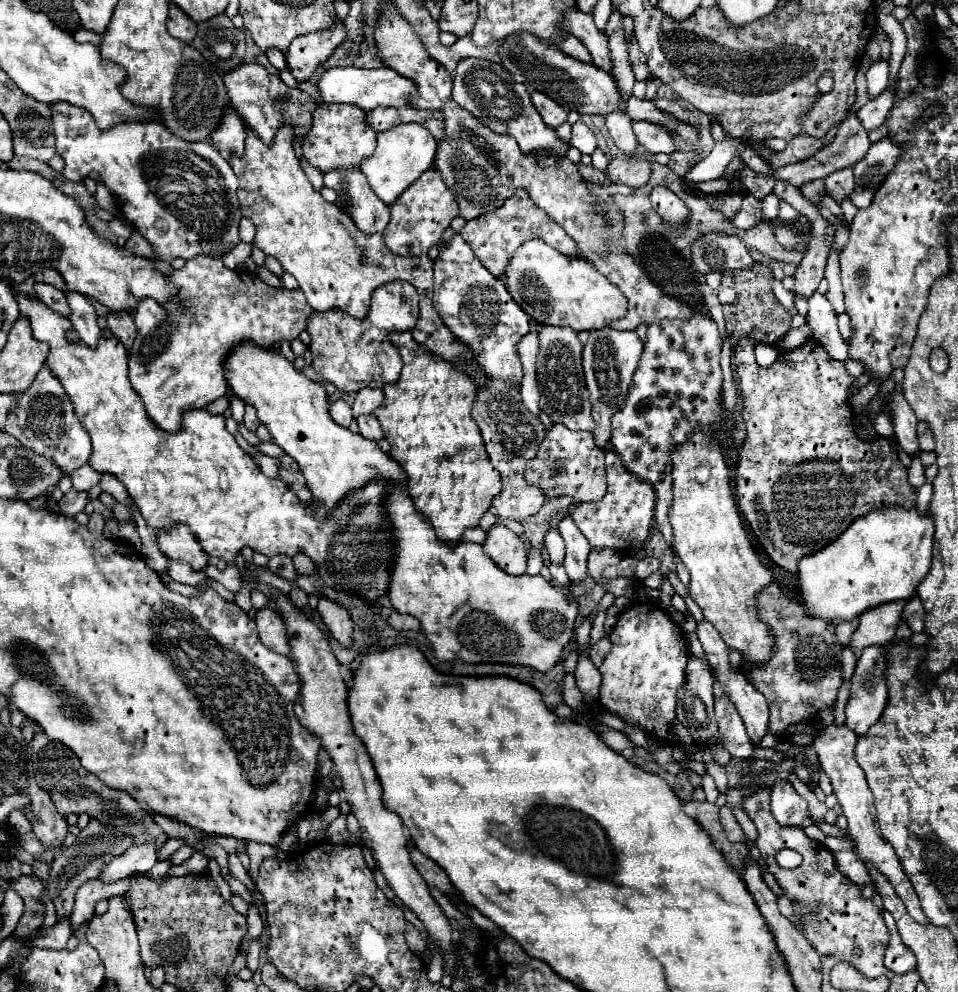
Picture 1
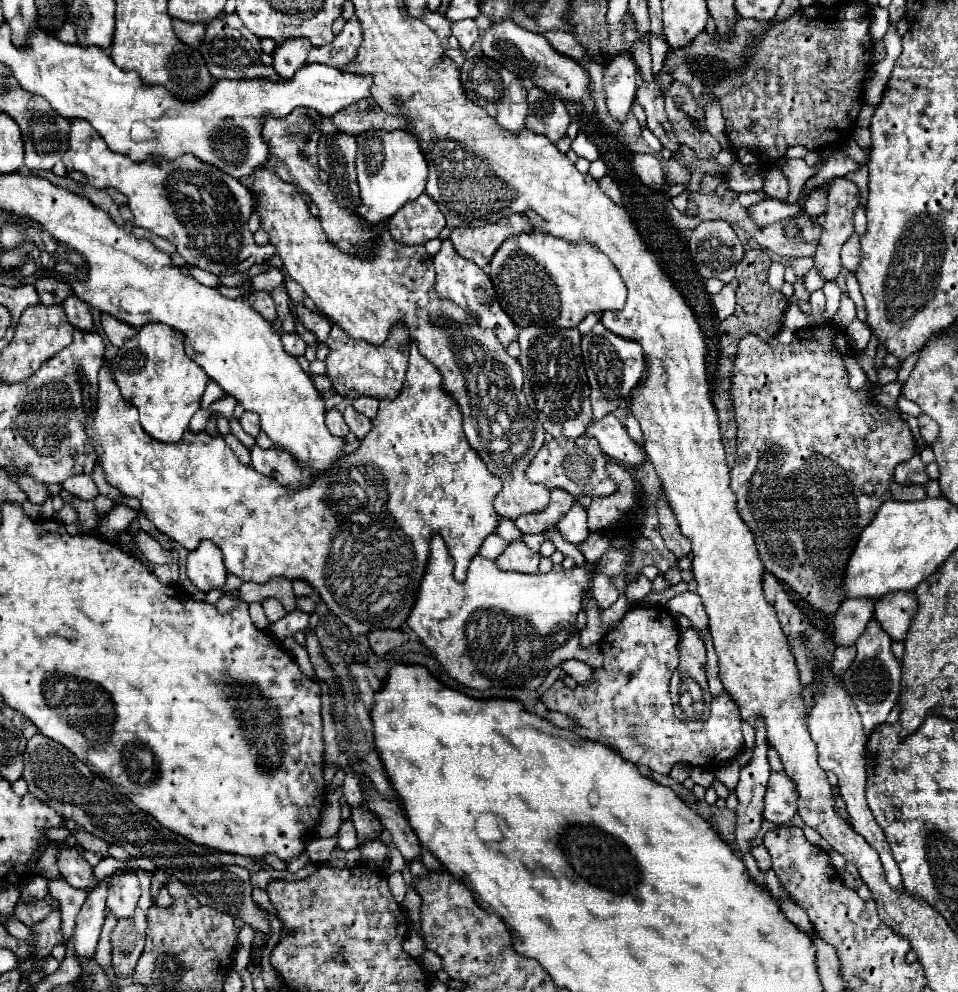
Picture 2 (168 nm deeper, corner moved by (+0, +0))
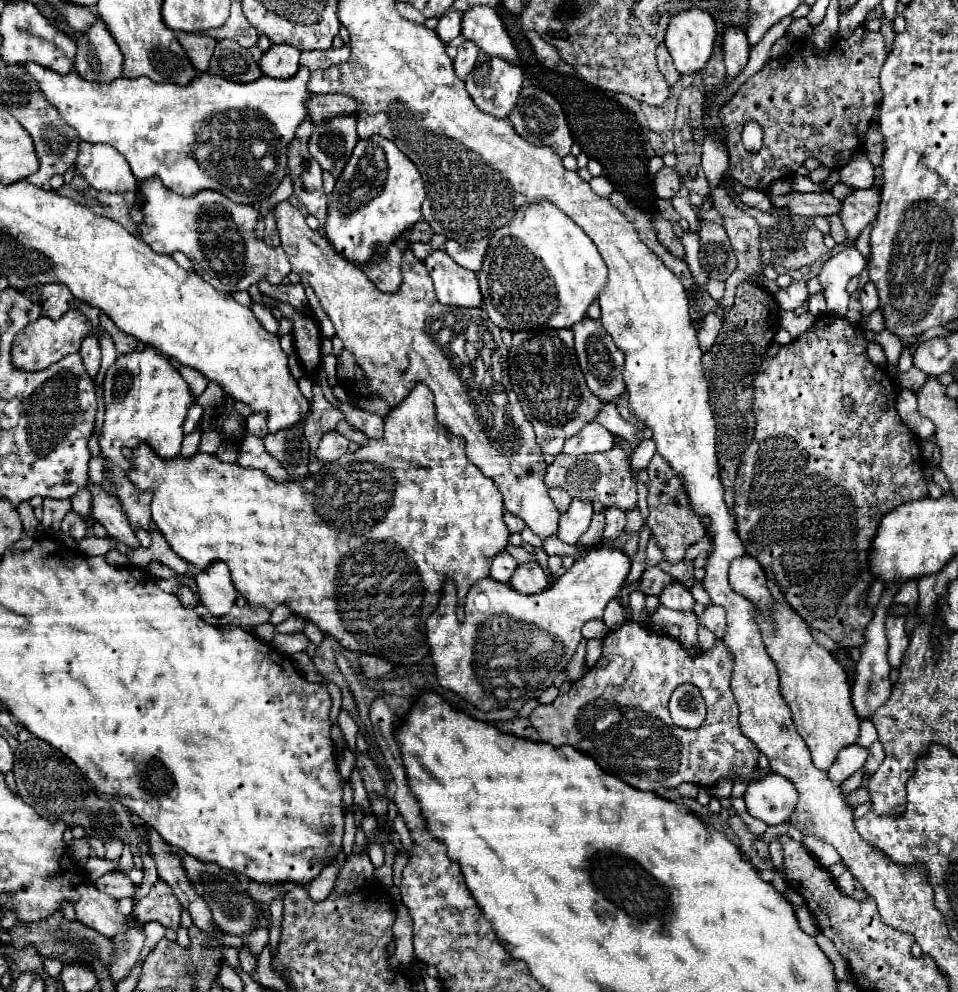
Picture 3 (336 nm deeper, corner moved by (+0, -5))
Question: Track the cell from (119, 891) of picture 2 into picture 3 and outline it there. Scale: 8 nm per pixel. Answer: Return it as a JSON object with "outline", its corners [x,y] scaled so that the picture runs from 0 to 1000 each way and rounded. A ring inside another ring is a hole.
{"outline":[[[116,878],[116,880],[110,880],[108,884],[103,884],[99,890],[97,890],[103,898],[108,900],[114,900],[118,902],[120,906],[128,906],[128,904],[137,904],[139,900],[139,888],[126,880],[126,878]]]}

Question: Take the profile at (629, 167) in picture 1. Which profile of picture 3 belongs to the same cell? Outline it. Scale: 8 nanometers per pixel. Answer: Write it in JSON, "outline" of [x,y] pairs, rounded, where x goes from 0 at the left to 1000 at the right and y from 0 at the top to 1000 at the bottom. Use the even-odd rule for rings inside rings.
{"outline":[[[692,168],[684,178],[684,195],[688,201],[700,201],[713,186],[713,176],[707,170]]]}

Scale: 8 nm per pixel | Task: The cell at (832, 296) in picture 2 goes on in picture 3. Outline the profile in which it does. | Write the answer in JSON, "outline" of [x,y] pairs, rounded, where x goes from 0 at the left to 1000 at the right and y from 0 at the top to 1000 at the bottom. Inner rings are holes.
{"outline":[[[828,314],[813,315],[813,330],[824,334],[828,340],[838,338],[849,326],[851,326],[851,320],[847,316],[831,319]]]}

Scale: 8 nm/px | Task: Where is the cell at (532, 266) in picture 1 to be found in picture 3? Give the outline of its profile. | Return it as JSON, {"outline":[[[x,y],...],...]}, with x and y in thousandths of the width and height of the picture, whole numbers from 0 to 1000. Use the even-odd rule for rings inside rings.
{"outline":[[[565,201],[540,211],[535,223],[531,223],[513,237],[498,281],[504,297],[504,311],[519,330],[533,336],[561,330],[588,332],[596,330],[613,318],[613,309],[634,287],[634,267],[629,265],[619,243],[615,243],[615,239],[575,203]],[[523,259],[527,259],[527,283],[523,279]]]}

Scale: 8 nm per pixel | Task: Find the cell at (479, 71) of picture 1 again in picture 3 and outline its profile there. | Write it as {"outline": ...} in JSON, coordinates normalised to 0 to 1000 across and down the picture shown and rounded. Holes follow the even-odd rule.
{"outline":[[[500,53],[498,66],[494,68],[494,72],[485,80],[487,92],[490,92],[492,100],[496,102],[496,106],[502,112],[506,112],[506,114],[510,114],[515,118],[521,118],[521,120],[531,118],[531,110],[535,110],[538,104],[540,104],[544,84],[546,84],[546,74],[544,74],[542,66],[531,64],[525,57],[510,57],[506,53]]]}

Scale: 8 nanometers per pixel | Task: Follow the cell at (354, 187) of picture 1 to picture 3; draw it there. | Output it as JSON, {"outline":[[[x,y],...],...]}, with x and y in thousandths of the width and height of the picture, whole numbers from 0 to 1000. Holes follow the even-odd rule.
{"outline":[[[348,118],[339,126],[329,126],[323,138],[323,154],[348,178],[354,178],[373,144],[371,122],[373,118]]]}

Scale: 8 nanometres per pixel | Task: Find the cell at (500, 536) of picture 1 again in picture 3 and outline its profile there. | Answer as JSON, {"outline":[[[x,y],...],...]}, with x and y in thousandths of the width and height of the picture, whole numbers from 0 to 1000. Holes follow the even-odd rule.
{"outline":[[[546,568],[535,578],[533,592],[542,598],[556,600],[556,598],[565,598],[569,592],[573,592],[573,586],[571,586],[569,576],[561,568]]]}

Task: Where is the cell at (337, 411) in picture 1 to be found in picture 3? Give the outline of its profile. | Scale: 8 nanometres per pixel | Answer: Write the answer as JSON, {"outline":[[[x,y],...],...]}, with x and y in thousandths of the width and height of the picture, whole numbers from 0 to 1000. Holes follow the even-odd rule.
{"outline":[[[343,434],[337,439],[337,443],[333,447],[331,463],[335,467],[346,467],[346,465],[358,461],[362,457],[362,451],[364,451],[364,445],[358,439],[354,439],[352,434]]]}

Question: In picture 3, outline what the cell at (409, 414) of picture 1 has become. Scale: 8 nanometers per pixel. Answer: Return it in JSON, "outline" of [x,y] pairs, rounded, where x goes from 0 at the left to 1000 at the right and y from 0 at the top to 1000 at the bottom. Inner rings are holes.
{"outline":[[[435,386],[433,392],[427,396],[427,400],[408,412],[408,416],[402,422],[402,439],[398,445],[383,445],[377,449],[371,457],[362,457],[356,463],[337,469],[329,479],[314,483],[314,485],[300,485],[300,487],[287,487],[283,485],[277,477],[268,473],[254,473],[245,467],[233,467],[222,459],[216,457],[206,457],[197,465],[191,461],[178,463],[178,465],[168,465],[156,453],[156,449],[145,449],[139,455],[130,453],[130,461],[137,467],[135,483],[139,489],[145,493],[160,493],[160,505],[158,505],[158,517],[160,517],[160,527],[164,533],[170,537],[174,543],[176,551],[195,568],[204,570],[208,576],[214,576],[222,566],[233,566],[237,568],[241,576],[241,584],[245,588],[245,594],[249,600],[258,604],[262,612],[277,612],[285,616],[289,610],[300,610],[306,620],[314,622],[316,626],[329,628],[339,640],[350,642],[360,654],[364,656],[381,656],[383,660],[394,660],[400,662],[402,666],[410,668],[412,672],[425,672],[425,670],[435,670],[444,660],[448,660],[448,648],[446,648],[446,638],[444,638],[444,626],[446,622],[456,614],[458,604],[462,600],[462,590],[467,584],[473,584],[475,596],[477,596],[477,620],[481,626],[485,626],[483,620],[483,610],[485,610],[485,600],[492,594],[494,588],[500,584],[510,582],[513,566],[519,557],[527,555],[531,549],[531,533],[527,533],[525,527],[525,499],[521,491],[502,477],[500,471],[496,471],[487,461],[485,461],[485,445],[481,441],[471,441],[465,436],[462,430],[456,428],[454,424],[454,408],[452,408],[452,396],[446,388]]]}

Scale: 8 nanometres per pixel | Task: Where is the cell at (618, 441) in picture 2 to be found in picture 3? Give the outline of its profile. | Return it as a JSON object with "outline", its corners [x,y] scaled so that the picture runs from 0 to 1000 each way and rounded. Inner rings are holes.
{"outline":[[[617,424],[606,432],[606,436],[598,439],[594,445],[590,445],[586,457],[590,459],[611,459],[611,457],[627,457],[636,455],[640,451],[640,439],[625,428],[623,424]]]}

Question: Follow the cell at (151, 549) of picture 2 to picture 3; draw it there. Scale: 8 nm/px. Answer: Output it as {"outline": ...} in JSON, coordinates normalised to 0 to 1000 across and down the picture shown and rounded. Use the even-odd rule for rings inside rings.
{"outline":[[[91,481],[91,493],[95,497],[95,523],[105,527],[118,543],[128,545],[137,551],[145,551],[143,539],[135,531],[135,525],[126,515],[124,505],[105,489],[97,489],[95,481]]]}

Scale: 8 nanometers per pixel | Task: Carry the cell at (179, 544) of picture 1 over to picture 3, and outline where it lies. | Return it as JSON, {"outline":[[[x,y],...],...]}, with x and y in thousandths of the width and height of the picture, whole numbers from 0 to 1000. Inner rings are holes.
{"outline":[[[227,566],[218,574],[204,580],[210,608],[224,620],[235,622],[239,614],[245,610],[247,596],[243,592],[239,574],[235,568]]]}

